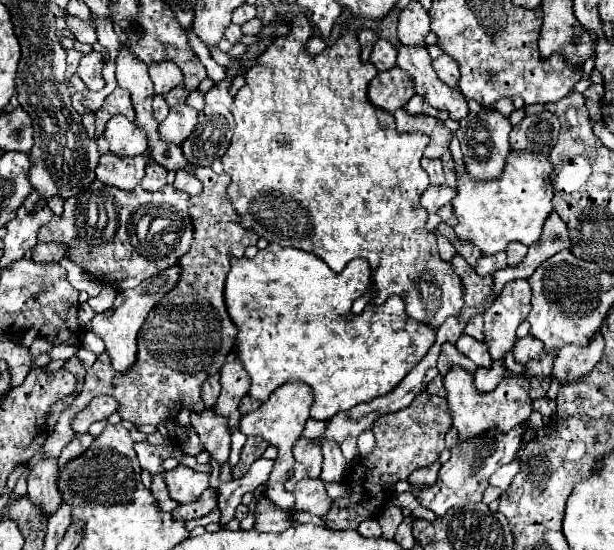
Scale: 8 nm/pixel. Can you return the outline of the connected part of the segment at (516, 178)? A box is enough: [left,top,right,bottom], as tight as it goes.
[449,135,553,255]

